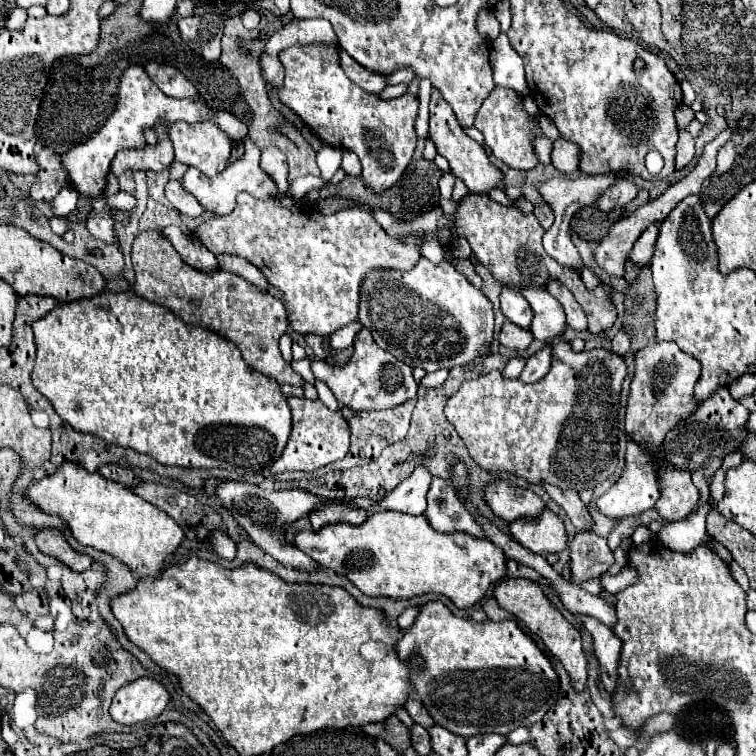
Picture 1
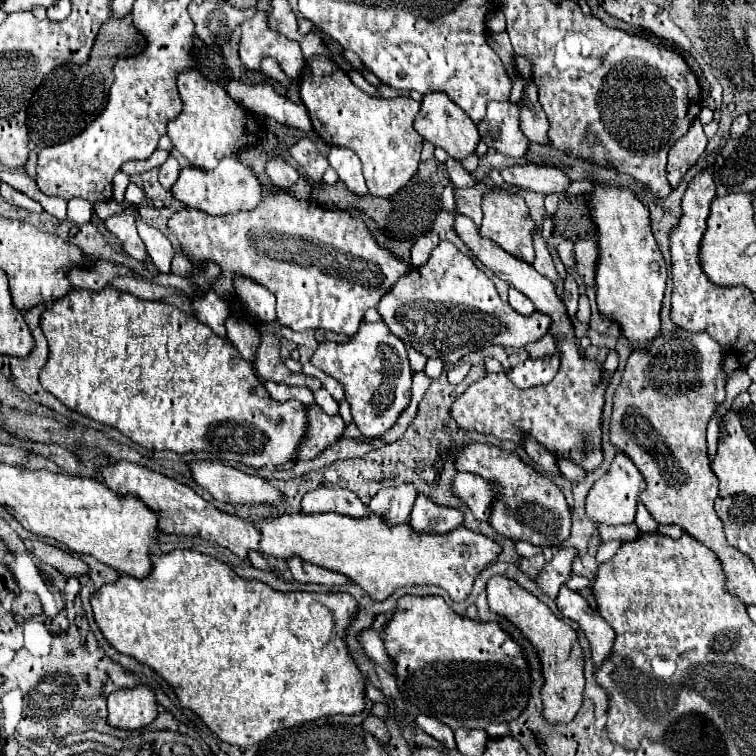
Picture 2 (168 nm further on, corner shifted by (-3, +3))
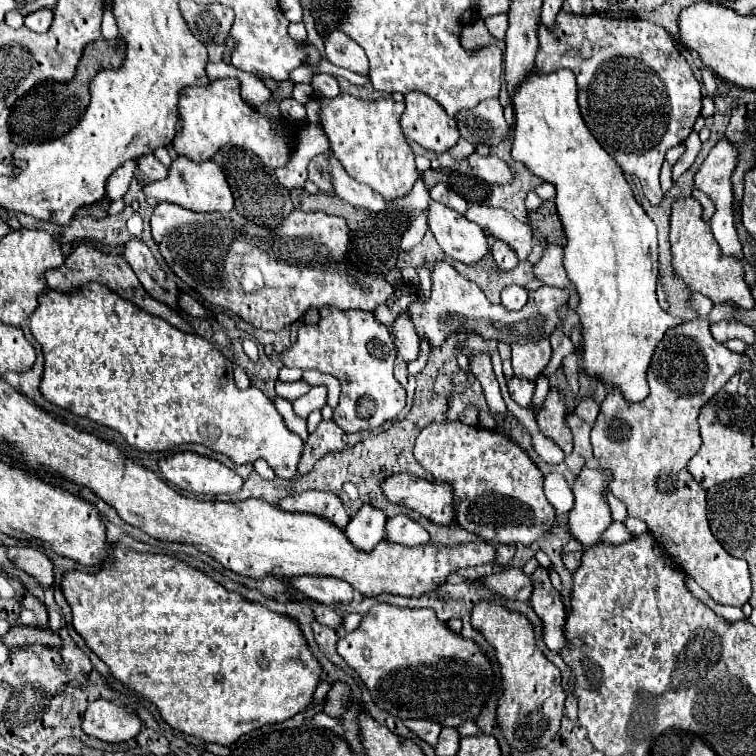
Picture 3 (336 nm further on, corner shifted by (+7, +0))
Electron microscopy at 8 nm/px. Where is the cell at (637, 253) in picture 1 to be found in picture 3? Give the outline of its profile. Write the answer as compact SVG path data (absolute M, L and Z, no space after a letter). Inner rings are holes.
M559 69L549 75L531 73L513 97L515 131L511 155L529 167L531 173L555 185L555 205L565 227L565 271L573 281L581 301L579 319L583 325L583 367L589 375L601 377L607 385L617 385L627 401L643 401L649 393L645 373L657 343L665 331L682 323L665 313L657 301L657 229L643 207L635 201L623 171L603 151L597 139L589 133L577 105L575 75L569 69Z

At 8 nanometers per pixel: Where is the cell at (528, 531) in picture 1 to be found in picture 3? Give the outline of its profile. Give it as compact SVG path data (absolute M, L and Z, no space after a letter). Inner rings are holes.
M465 423L429 425L419 433L413 453L415 459L435 477L435 481L447 481L453 487L457 523L467 531L479 535L483 541L531 545L553 529L555 509L545 499L543 473L515 443L511 443L501 433L489 433L489 429L479 425L471 427Z

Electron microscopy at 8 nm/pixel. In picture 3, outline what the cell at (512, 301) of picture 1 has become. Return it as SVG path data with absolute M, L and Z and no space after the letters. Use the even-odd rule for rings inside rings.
M509 285L501 291L501 303L511 309L511 311L519 311L525 307L527 303L527 289L519 287L519 285Z

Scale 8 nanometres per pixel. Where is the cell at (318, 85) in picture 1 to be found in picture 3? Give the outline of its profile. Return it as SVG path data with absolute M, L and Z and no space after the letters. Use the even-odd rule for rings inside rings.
M337 95L333 99L317 97L317 101L321 107L319 125L331 143L331 151L343 163L347 173L355 181L381 193L387 201L407 195L419 179L419 171L415 169L415 155L399 127L405 105L393 99L365 101L353 95Z

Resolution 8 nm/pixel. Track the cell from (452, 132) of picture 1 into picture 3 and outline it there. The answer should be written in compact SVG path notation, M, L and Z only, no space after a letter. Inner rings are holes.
M425 93L405 95L405 113L401 117L403 133L433 153L445 153L459 141L457 121L449 117L437 101Z

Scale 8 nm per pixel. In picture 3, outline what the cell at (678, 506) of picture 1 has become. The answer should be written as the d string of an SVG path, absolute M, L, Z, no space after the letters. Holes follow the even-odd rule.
M693 319L687 323L679 323L671 327L661 343L657 345L651 365L649 365L649 395L641 403L629 403L617 387L613 387L599 407L597 421L591 429L591 445L593 453L599 459L603 469L613 471L613 481L609 483L609 491L627 505L629 517L643 519L655 539L669 551L669 555L685 569L689 577L693 577L717 603L743 607L751 597L751 581L749 567L743 559L731 557L719 541L713 537L705 511L707 491L689 475L687 463L701 447L701 435L697 425L697 415L707 399L713 399L717 391L735 375L751 369L751 359L747 355L739 355L729 351L725 345L717 343L709 331L711 319Z

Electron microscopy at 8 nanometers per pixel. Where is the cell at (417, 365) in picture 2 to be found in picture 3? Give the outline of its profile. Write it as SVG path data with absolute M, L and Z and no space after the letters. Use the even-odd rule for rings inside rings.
M407 315L397 317L389 327L391 327L393 341L395 341L395 347L399 351L399 357L405 363L415 361L419 357L419 337L417 337L409 317Z

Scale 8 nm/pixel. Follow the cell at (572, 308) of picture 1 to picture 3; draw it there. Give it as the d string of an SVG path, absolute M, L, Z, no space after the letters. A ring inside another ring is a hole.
M471 203L465 217L479 227L487 227L495 237L503 239L507 245L511 245L521 261L527 261L531 247L533 247L533 233L531 227L517 221L509 211L497 209L497 207L487 207L487 205L477 205Z

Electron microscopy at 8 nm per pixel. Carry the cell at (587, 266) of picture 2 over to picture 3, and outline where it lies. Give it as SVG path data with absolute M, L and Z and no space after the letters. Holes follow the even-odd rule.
M547 245L543 259L535 265L533 273L545 285L573 291L573 285L571 285L569 277L565 275L565 269L563 269L563 247L559 247L559 245Z

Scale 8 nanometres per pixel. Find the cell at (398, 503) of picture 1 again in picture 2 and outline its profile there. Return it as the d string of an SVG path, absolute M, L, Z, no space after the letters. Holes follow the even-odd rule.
M411 484L399 488L385 488L381 490L371 502L367 504L369 514L379 514L385 524L403 524L409 520L409 512L415 504L417 492Z

